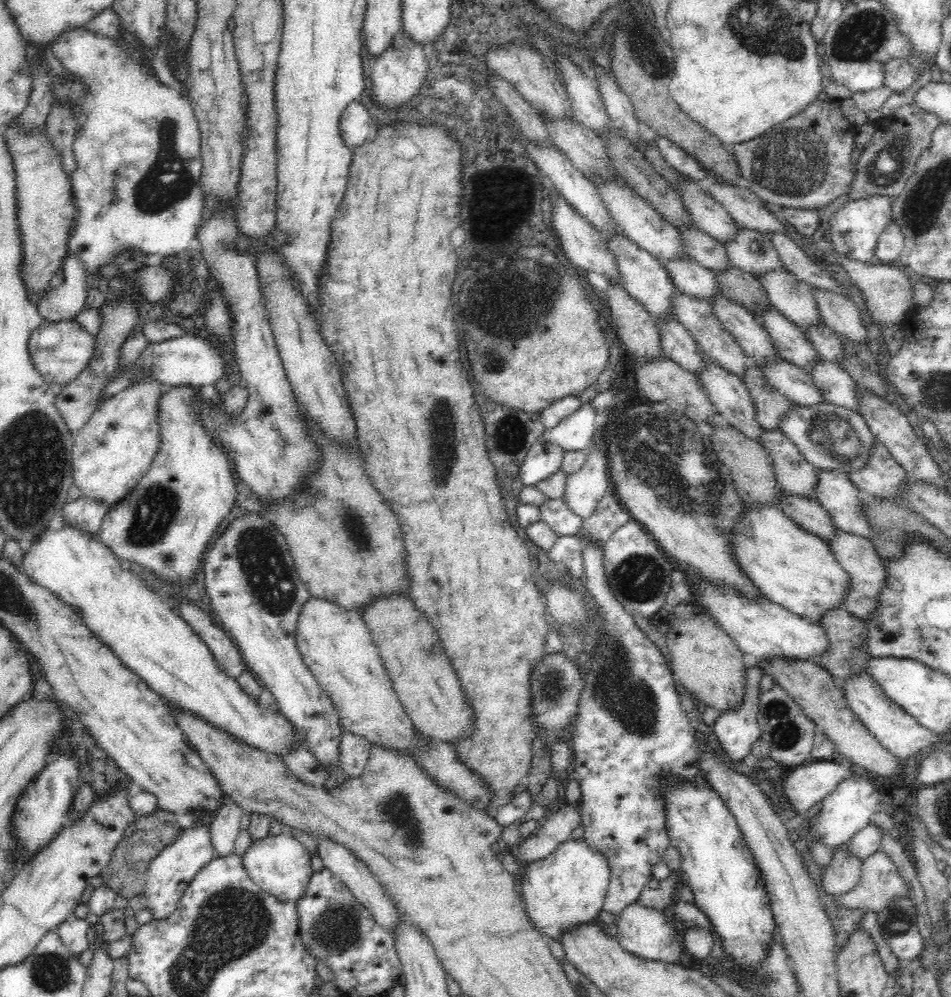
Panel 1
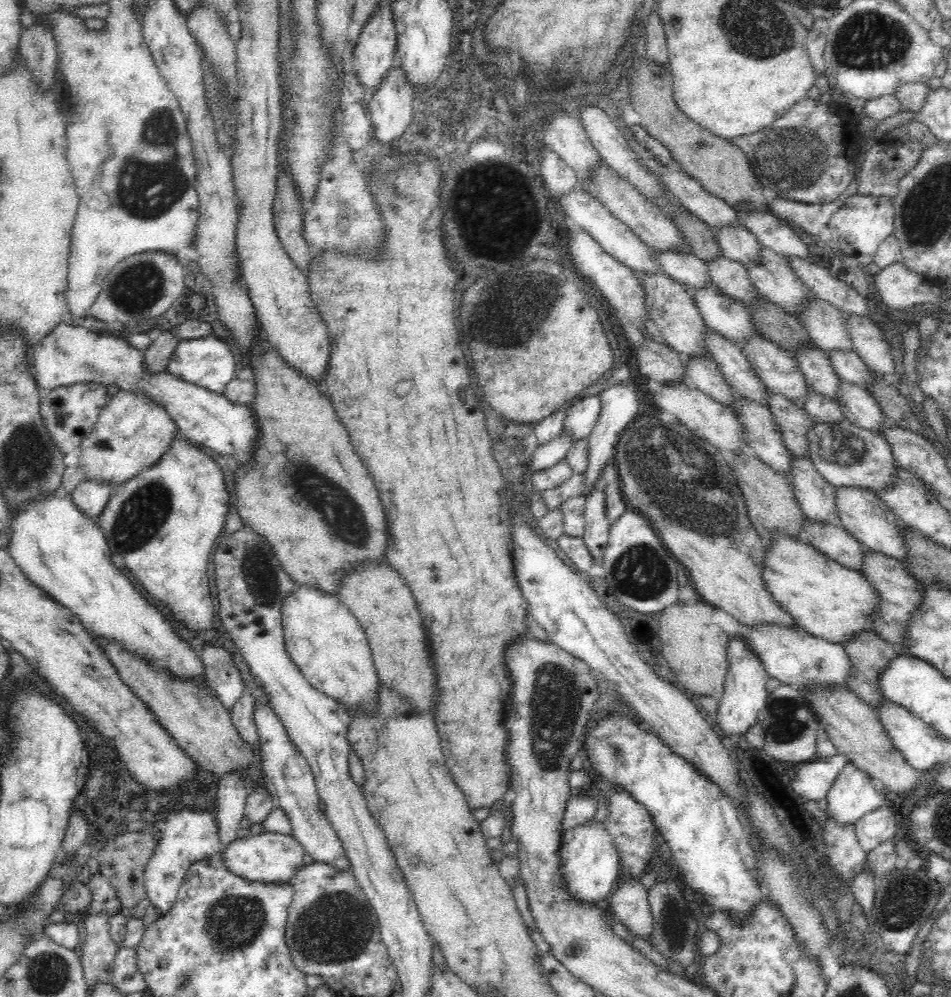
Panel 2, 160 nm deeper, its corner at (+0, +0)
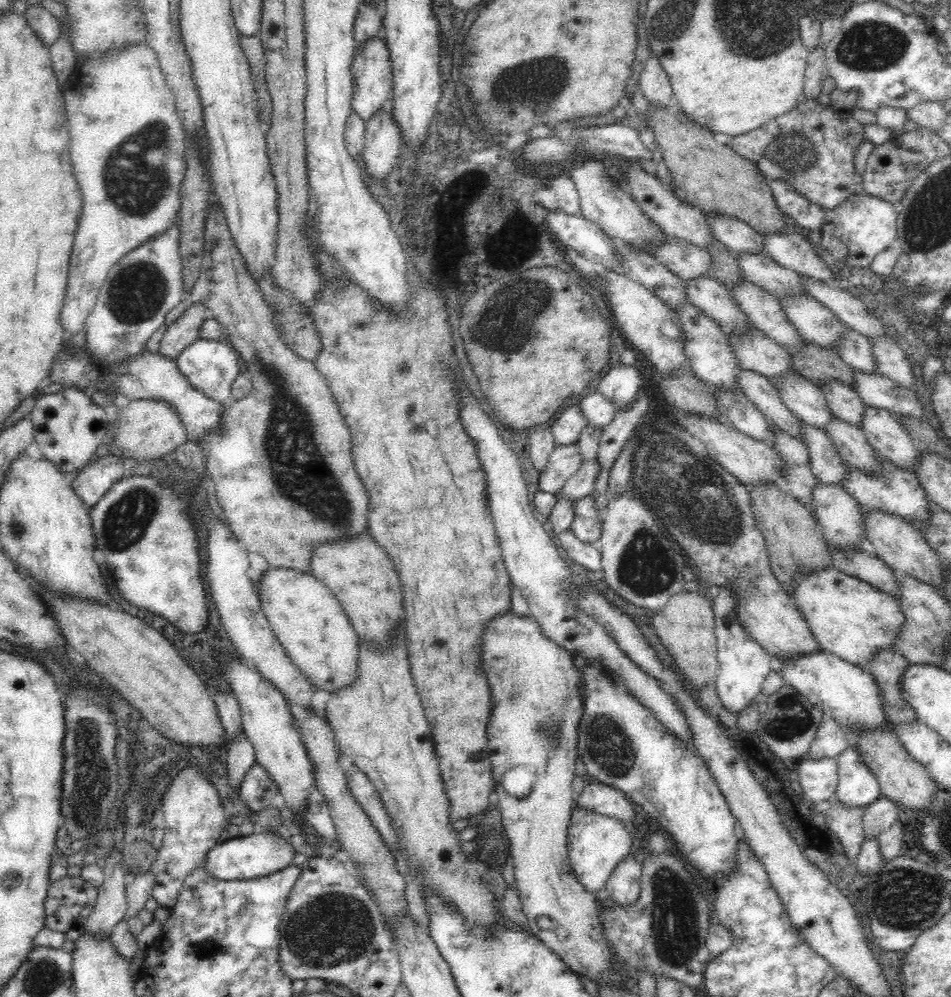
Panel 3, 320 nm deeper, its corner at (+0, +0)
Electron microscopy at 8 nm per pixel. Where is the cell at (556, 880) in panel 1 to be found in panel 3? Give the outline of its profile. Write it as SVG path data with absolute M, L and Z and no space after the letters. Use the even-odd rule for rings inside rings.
M578 800L572 807L570 816L566 836L569 863L582 886L594 894L598 889L604 888L611 870L630 852L631 831L622 821L578 807Z

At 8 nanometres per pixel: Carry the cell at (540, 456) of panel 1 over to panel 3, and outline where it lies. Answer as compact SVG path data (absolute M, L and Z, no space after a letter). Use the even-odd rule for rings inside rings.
M578 401L568 405L551 425L555 444L561 444L562 446L574 444L586 425L587 420Z

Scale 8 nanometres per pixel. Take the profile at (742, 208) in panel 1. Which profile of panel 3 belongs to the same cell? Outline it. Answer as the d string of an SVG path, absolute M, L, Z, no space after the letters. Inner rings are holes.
M793 229L764 237L768 256L781 267L792 269L806 279L833 284L833 270L815 253L803 235Z

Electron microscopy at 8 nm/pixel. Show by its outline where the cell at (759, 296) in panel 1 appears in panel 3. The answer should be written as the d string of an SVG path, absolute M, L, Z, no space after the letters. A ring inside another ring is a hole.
M804 343L801 351L791 355L793 368L821 388L830 381L840 381L855 390L855 380L851 366L848 366L838 354L814 343Z

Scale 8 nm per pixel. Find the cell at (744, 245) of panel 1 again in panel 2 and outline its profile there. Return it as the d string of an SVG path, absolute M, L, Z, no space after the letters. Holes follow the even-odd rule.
M766 247L761 248L760 264L748 265L747 269L750 280L757 288L760 296L765 297L774 305L778 305L780 309L784 309L787 314L794 316L798 320L806 312L807 306L816 300L814 292L802 282L802 279L797 277L786 257L776 254Z

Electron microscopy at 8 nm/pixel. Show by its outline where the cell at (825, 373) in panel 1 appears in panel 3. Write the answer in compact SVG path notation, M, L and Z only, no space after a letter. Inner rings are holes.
M866 407L861 429L882 459L904 471L915 472L922 453L899 420L883 408Z

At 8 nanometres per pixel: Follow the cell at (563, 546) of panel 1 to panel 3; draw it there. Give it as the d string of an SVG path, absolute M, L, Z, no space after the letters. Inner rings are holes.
M566 530L555 537L561 552L573 562L593 571L602 569L602 554L599 545L581 542L574 532Z

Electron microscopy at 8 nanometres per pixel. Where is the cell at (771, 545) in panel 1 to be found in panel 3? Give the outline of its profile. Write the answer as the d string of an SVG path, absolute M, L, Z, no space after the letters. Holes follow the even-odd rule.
M835 568L816 570L796 582L794 604L810 625L820 649L853 666L868 668L882 650L895 650L905 614L898 599Z

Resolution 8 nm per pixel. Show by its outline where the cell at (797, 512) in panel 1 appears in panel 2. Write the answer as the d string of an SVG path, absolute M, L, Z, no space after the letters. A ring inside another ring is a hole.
M806 519L803 534L804 540L829 560L858 572L864 568L863 546L840 524L817 524Z

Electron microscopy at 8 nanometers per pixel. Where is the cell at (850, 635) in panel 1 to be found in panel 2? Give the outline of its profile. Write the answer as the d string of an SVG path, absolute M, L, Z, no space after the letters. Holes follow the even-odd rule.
M874 630L861 632L843 647L854 666L854 673L847 682L849 690L877 710L886 700L879 685L880 673L898 658L897 651Z

